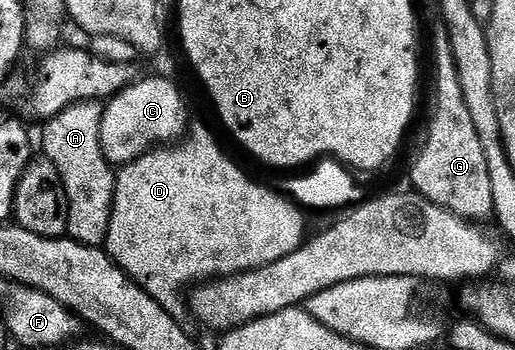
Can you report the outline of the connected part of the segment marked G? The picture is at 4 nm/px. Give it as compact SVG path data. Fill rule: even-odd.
M438 30L434 36L434 113L430 116L430 129L426 132L426 145L422 148L422 153L414 160L414 169L410 172L410 180L413 191L422 196L425 200L431 200L436 206L446 208L450 212L455 212L462 220L471 222L486 222L486 220L494 216L494 206L492 202L492 181L488 178L488 162L484 162L484 149L480 146L480 134L476 134L476 125L472 123L472 118L468 114L468 105L464 102L464 90L460 90L460 74L456 74L456 62L452 54L452 46L450 39L445 30Z

